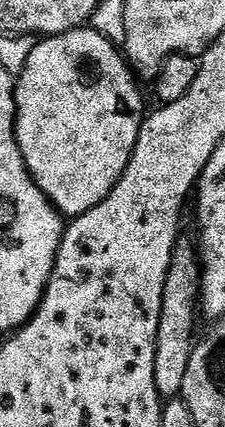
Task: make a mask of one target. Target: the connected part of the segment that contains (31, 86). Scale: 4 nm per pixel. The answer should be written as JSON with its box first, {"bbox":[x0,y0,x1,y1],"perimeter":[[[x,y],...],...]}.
{"bbox":[16,26,147,216],"perimeter":[[[88,26],[42,38],[27,58],[25,71],[16,76],[17,144],[41,192],[62,216],[87,213],[107,198],[123,177],[147,118],[145,99],[137,86],[138,80],[118,44]]]}

